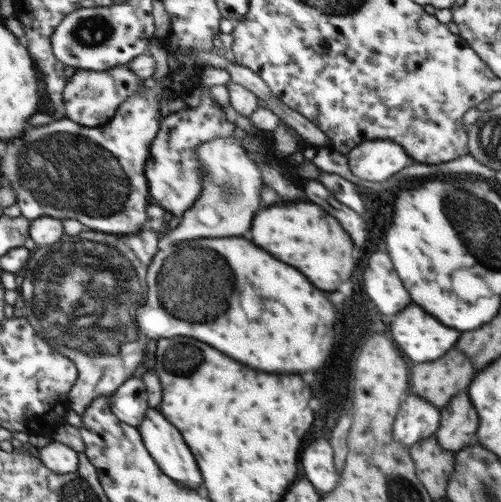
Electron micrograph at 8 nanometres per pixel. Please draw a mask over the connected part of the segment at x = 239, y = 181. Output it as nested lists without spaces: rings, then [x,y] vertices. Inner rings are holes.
[[[234,136],[215,137],[202,142],[197,155],[205,170],[202,174],[202,192],[197,202],[181,216],[180,225],[169,233],[171,242],[243,236],[247,230],[251,230],[251,220],[261,208],[263,178],[260,168],[247,154],[242,142]]]

